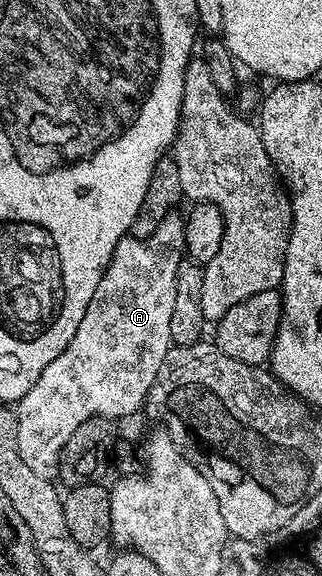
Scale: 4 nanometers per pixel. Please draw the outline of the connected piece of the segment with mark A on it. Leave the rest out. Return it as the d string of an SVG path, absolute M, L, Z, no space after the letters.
M172 212L149 238L143 240L127 236L116 244L116 252L112 252L112 260L106 266L100 284L96 284L96 292L92 292L88 312L84 312L84 320L80 320L76 336L72 336L68 348L60 352L60 356L56 356L44 372L40 372L40 380L36 380L36 384L32 384L32 388L28 388L26 395L17 402L16 440L20 440L20 456L32 472L51 480L57 479L58 458L62 455L64 444L68 444L68 436L72 436L84 420L123 420L141 406L143 409L156 380L156 372L160 372L160 364L164 364L164 356L168 356L172 345L172 307L176 301L176 272L184 261L185 227L183 215Z

